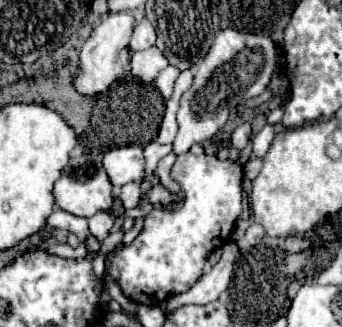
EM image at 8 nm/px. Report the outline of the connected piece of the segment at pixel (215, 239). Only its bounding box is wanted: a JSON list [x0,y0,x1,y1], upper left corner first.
[111,152,243,304]

